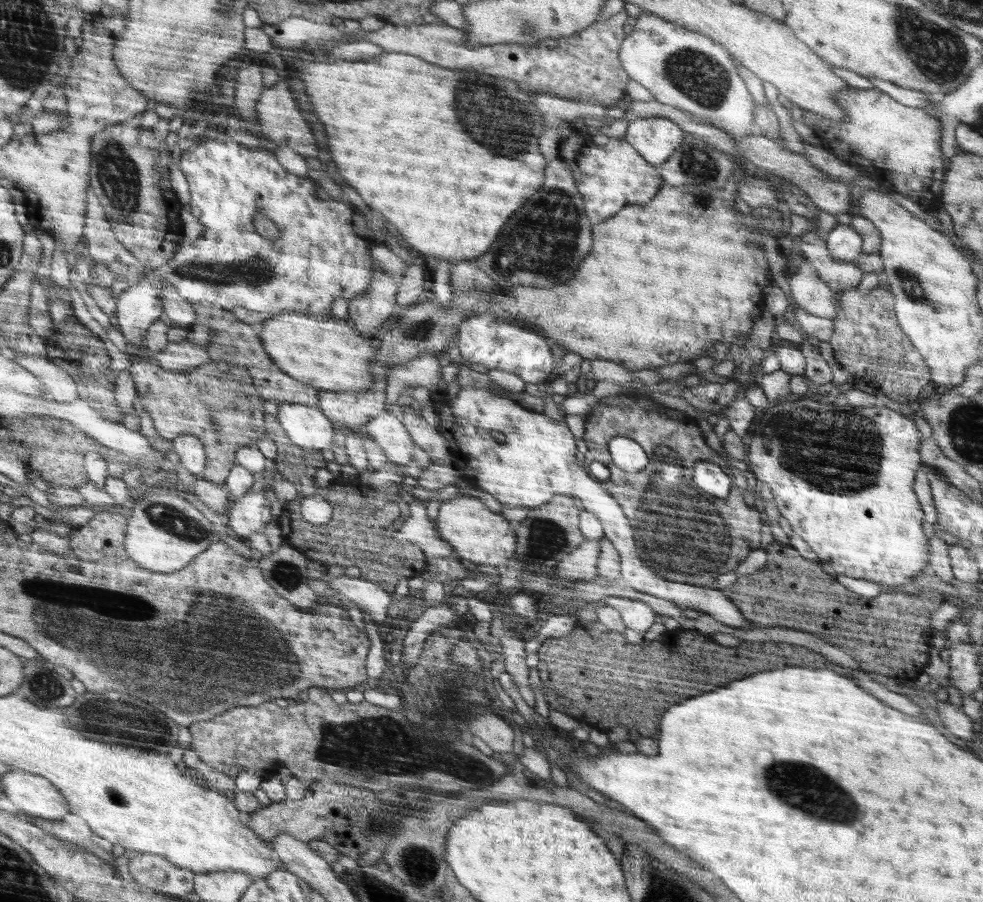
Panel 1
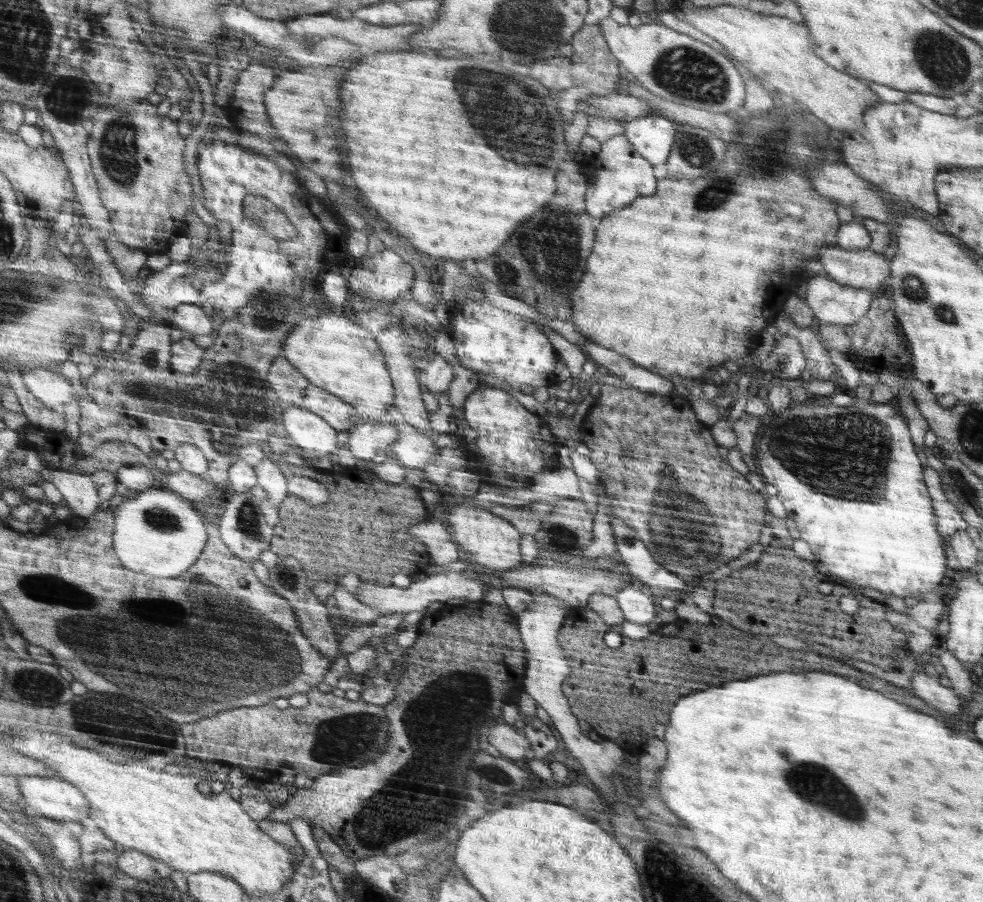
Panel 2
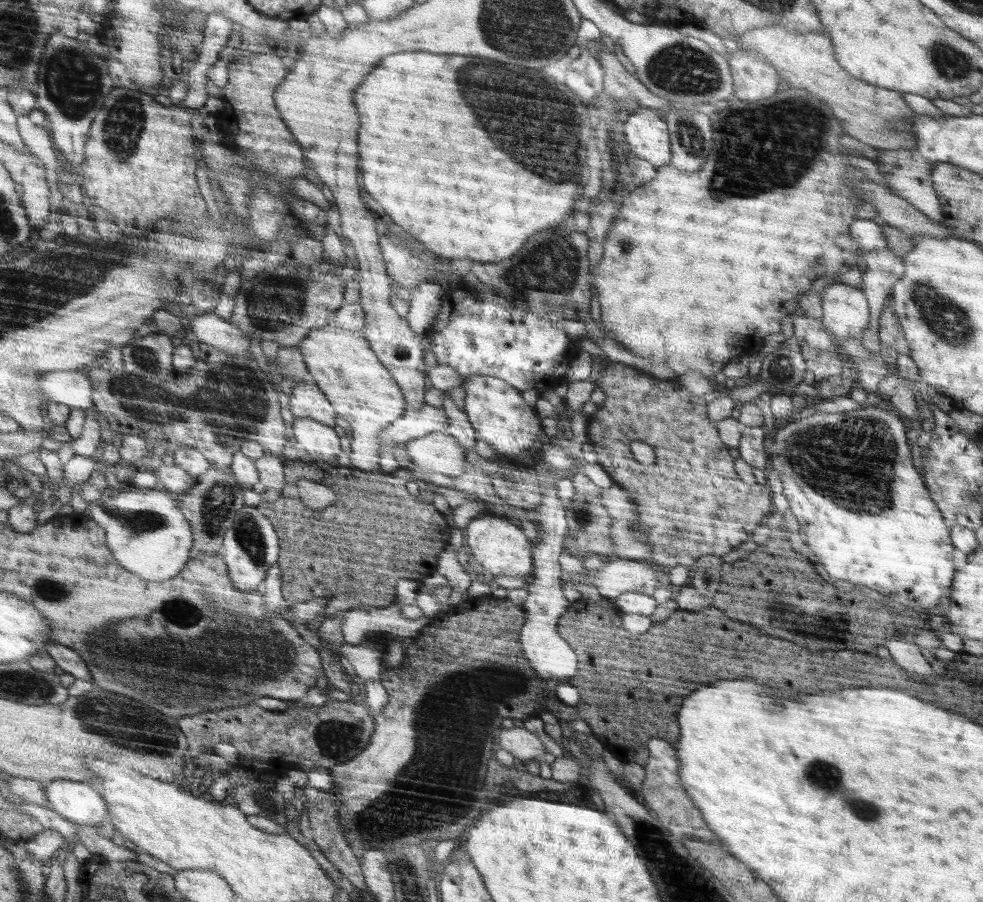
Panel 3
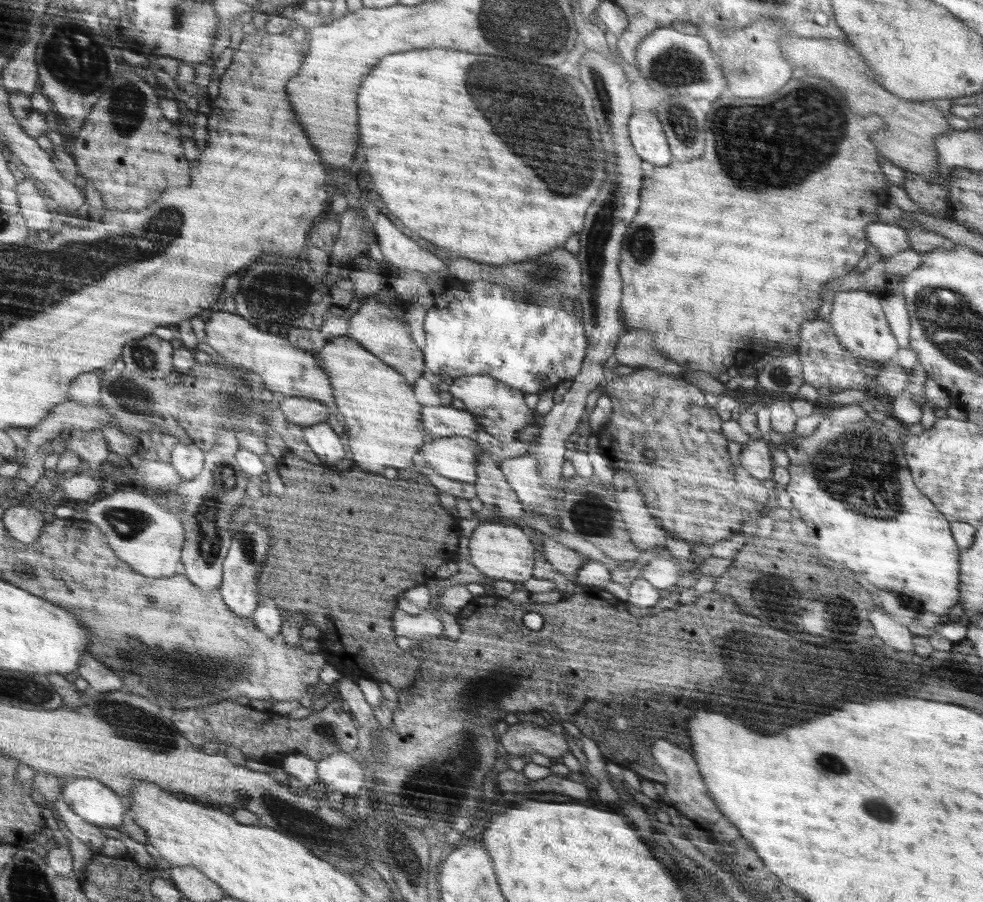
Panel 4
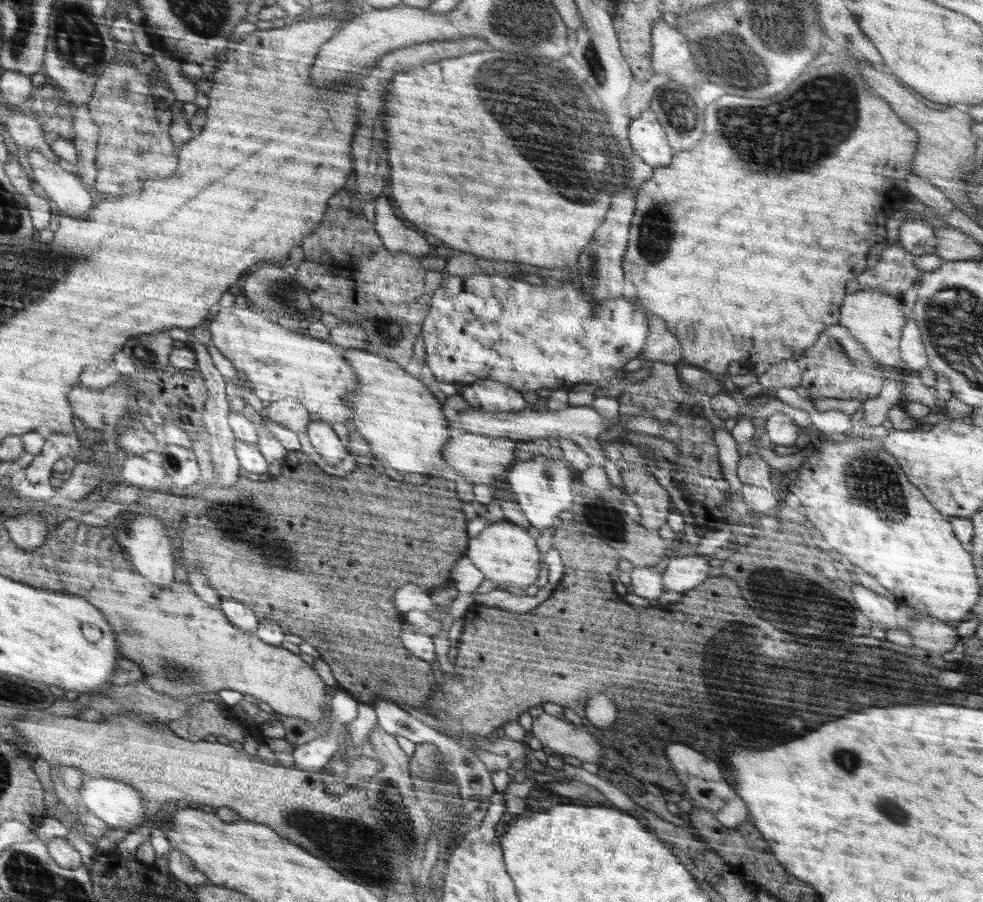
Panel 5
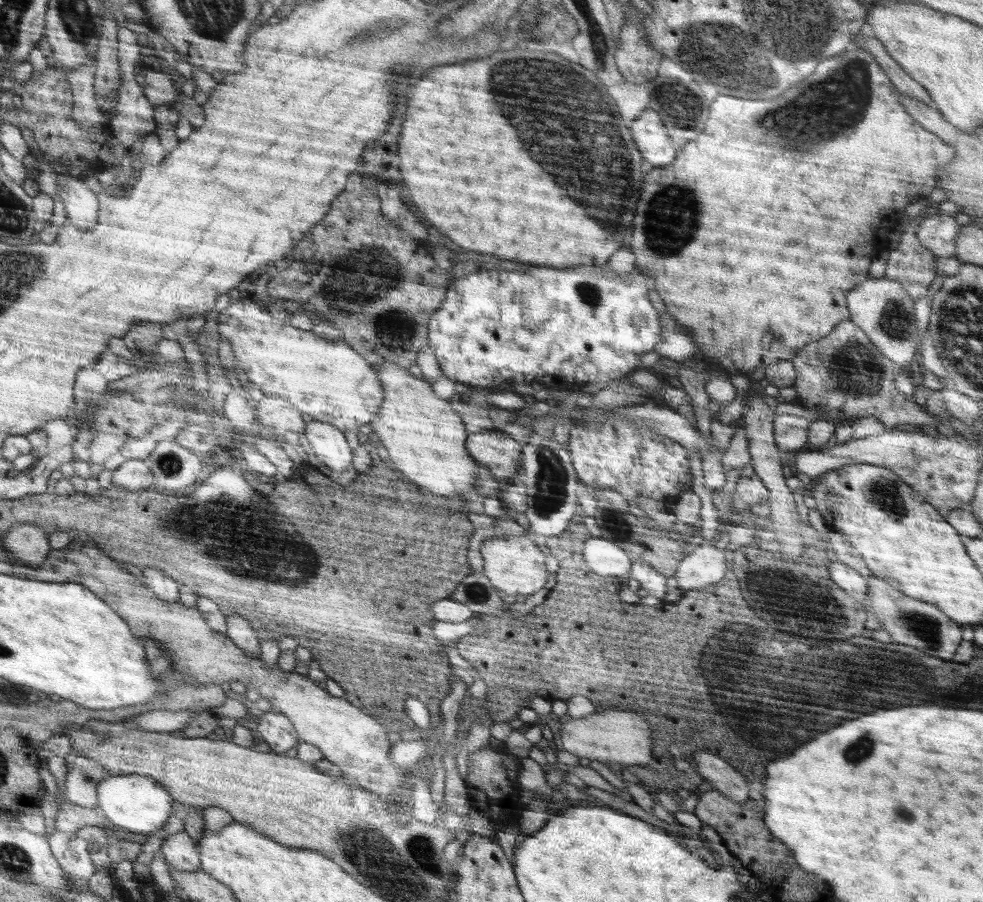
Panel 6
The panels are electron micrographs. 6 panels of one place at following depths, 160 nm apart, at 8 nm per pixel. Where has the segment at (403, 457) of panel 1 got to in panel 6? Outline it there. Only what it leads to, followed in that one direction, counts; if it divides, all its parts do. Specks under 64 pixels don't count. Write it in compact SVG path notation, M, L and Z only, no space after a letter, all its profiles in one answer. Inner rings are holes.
M482 431L468 436L466 447L472 453L473 460L484 466L490 471L490 474L498 483L506 484L511 478L519 475L518 462L521 460L521 452L523 445L507 432L501 431Z

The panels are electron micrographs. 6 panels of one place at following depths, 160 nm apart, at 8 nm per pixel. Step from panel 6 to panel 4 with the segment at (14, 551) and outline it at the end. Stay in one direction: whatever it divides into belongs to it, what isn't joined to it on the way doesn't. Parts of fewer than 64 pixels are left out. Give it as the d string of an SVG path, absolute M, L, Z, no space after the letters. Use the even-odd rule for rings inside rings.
M20 505L9 508L2 520L14 539L24 544L34 544L47 523L42 512Z

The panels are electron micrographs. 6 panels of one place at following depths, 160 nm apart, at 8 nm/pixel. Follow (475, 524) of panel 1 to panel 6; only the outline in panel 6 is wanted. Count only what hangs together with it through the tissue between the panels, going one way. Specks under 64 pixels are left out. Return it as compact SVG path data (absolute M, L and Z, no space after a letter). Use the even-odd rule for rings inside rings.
M498 536L482 542L481 554L484 558L482 572L489 578L490 584L507 595L527 596L538 592L547 583L549 569L545 556L537 544L525 536Z

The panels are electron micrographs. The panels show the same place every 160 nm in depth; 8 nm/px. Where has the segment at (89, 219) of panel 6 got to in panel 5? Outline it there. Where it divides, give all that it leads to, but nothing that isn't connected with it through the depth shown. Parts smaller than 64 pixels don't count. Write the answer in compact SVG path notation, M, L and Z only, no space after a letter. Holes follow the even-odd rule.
M41 152L27 154L33 172L33 180L40 184L50 200L56 202L61 216L83 220L93 209L92 197L82 184L81 177L52 163Z

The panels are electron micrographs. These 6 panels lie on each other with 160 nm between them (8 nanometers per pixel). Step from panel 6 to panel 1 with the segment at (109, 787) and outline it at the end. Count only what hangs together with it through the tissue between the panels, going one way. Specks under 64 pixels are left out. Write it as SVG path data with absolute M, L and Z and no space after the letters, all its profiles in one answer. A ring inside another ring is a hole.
M16 768L2 777L6 797L20 812L60 820L69 811L66 799L46 777Z

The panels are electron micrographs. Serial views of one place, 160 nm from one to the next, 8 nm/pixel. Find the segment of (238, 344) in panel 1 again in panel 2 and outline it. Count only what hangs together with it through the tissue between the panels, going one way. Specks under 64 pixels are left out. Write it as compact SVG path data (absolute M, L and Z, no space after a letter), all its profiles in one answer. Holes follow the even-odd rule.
M280 357L270 365L268 381L277 389L278 397L295 405L304 398L306 387L310 383L289 360Z

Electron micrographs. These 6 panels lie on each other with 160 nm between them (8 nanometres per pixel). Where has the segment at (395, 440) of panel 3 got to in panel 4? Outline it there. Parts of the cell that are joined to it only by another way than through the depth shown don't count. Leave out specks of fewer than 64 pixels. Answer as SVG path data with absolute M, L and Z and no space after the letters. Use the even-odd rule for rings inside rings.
M425 406L423 424L426 440L454 435L470 437L475 431L481 430L475 416L466 409L456 409L449 406Z

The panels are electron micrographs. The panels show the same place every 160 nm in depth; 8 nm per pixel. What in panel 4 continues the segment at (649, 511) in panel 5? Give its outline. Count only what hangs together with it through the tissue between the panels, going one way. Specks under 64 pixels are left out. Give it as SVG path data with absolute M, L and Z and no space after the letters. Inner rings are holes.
M616 470L611 486L616 491L616 500L618 500L618 511L622 515L626 530L630 534L630 540L634 542L636 548L648 550L656 546L664 546L666 542L666 532L660 528L658 522L650 516L644 504L644 490L638 490L636 486L638 478L630 472Z

